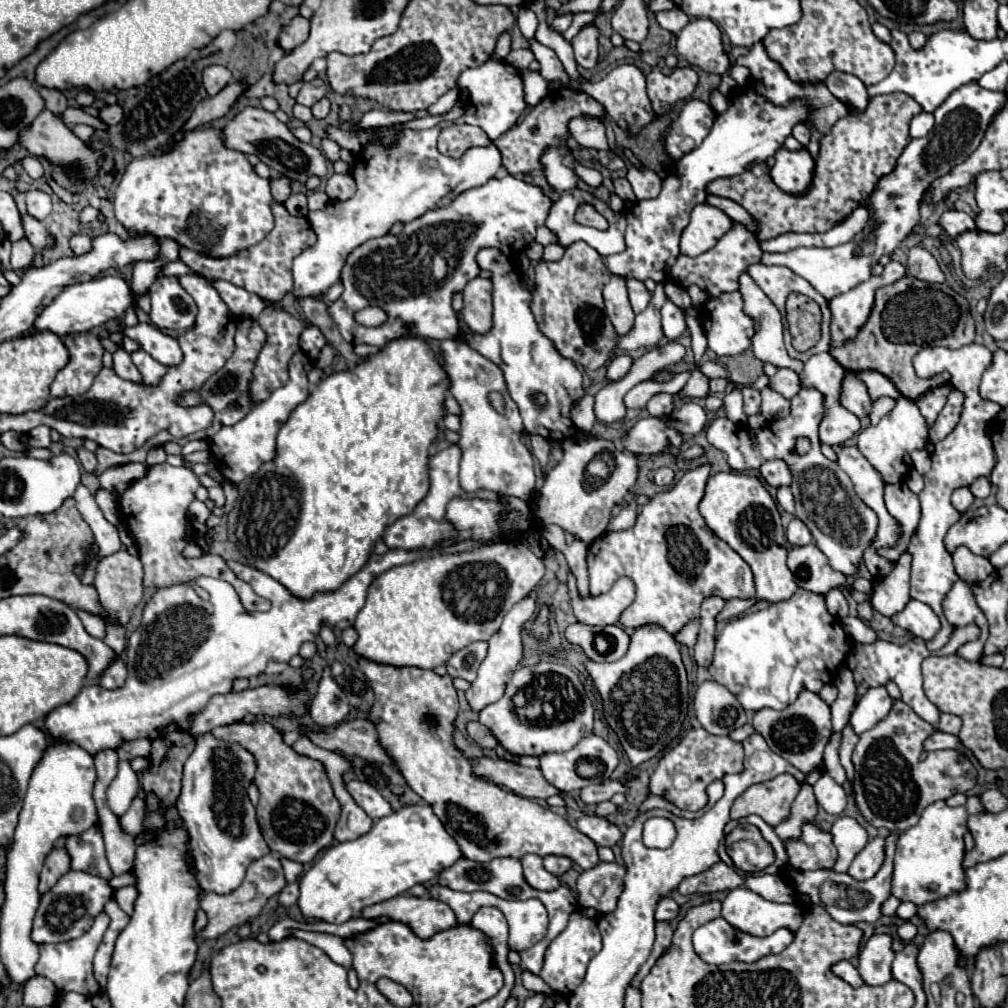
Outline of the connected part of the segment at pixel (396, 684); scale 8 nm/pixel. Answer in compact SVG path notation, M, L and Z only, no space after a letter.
M358 658L358 664L360 664L360 670L366 674L366 678L370 680L372 690L376 694L376 702L370 710L370 720L378 728L380 744L388 750L388 754L392 756L394 764L398 766L398 770L402 772L410 788L418 796L422 796L426 804L432 806L434 814L442 820L446 832L450 832L450 836L460 846L460 852L468 860L490 862L492 858L498 858L498 856L522 858L524 854L532 852L538 856L548 856L548 854L568 856L584 870L590 870L600 862L596 844L588 836L584 836L578 828L572 828L562 816L554 814L550 808L540 806L536 800L528 800L500 786L482 782L472 774L472 766L468 758L452 742L454 720L458 714L458 696L456 696L452 678L448 674L438 676L434 670L394 668L394 666L370 662L366 658Z

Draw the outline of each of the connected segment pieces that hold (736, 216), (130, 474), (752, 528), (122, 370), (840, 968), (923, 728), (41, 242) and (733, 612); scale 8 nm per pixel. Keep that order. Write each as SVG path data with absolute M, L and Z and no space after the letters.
M708 196L708 204L724 210L734 222L742 224L746 230L750 230L752 234L758 234L758 224L754 224L754 218L740 206L736 204L734 200L728 200L728 198L718 198L718 196Z
M128 463L108 468L98 476L100 488L121 495L130 486L130 482L142 478L146 472L147 466L142 463Z
M732 471L710 476L698 510L706 520L706 526L730 548L734 548L752 568L758 602L776 604L794 596L798 586L786 566L786 534L780 524L780 514L772 496L756 476L744 476Z
M118 348L114 352L114 366L112 368L124 380L130 380L130 382L140 382L142 380L142 374L138 372L138 368L134 368L134 362L130 360L130 354L124 348Z
M842 960L842 962L834 964L834 966L832 966L832 972L834 972L836 976L840 976L844 982L848 982L852 988L860 988L860 986L864 984L862 978L860 978L860 974L858 974L858 970L856 970L848 960Z
M894 700L890 714L872 730L860 734L852 754L856 768L852 784L856 806L872 826L904 832L918 822L918 816L928 804L946 800L958 792L968 792L976 786L976 770L964 754L956 750L924 752L924 740L934 730L931 724L918 718L908 704Z
M24 216L22 226L24 226L24 232L26 232L26 240L36 250L46 250L46 248L52 248L56 244L56 238L42 226L40 220L36 220L32 216Z
M734 598L734 600L728 600L724 610L716 616L716 622L726 622L730 618L736 618L738 614L742 614L744 610L748 610L756 600L750 598L750 600L740 600L740 598Z

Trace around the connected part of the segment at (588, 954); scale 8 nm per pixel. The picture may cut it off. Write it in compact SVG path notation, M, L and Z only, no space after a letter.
M572 912L568 926L550 942L540 976L556 994L570 996L570 992L574 992L574 988L578 988L578 984L582 982L590 958L596 956L600 950L602 950L602 936L598 932L596 920L582 916L582 912Z

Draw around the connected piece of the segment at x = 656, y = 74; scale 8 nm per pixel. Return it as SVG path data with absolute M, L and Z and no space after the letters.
M690 66L674 68L670 74L664 74L658 68L654 68L646 76L646 84L656 116L664 116L674 108L676 102L688 100L696 88L696 82L698 74Z

